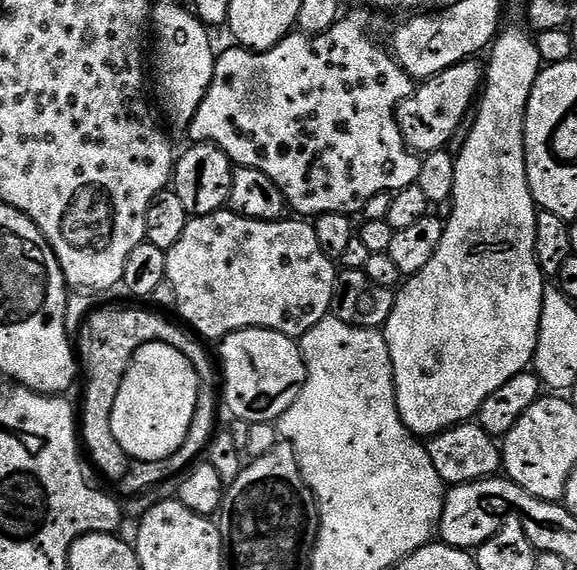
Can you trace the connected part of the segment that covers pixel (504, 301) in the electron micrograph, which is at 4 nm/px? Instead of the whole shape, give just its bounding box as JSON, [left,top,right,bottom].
[382,26,546,437]

